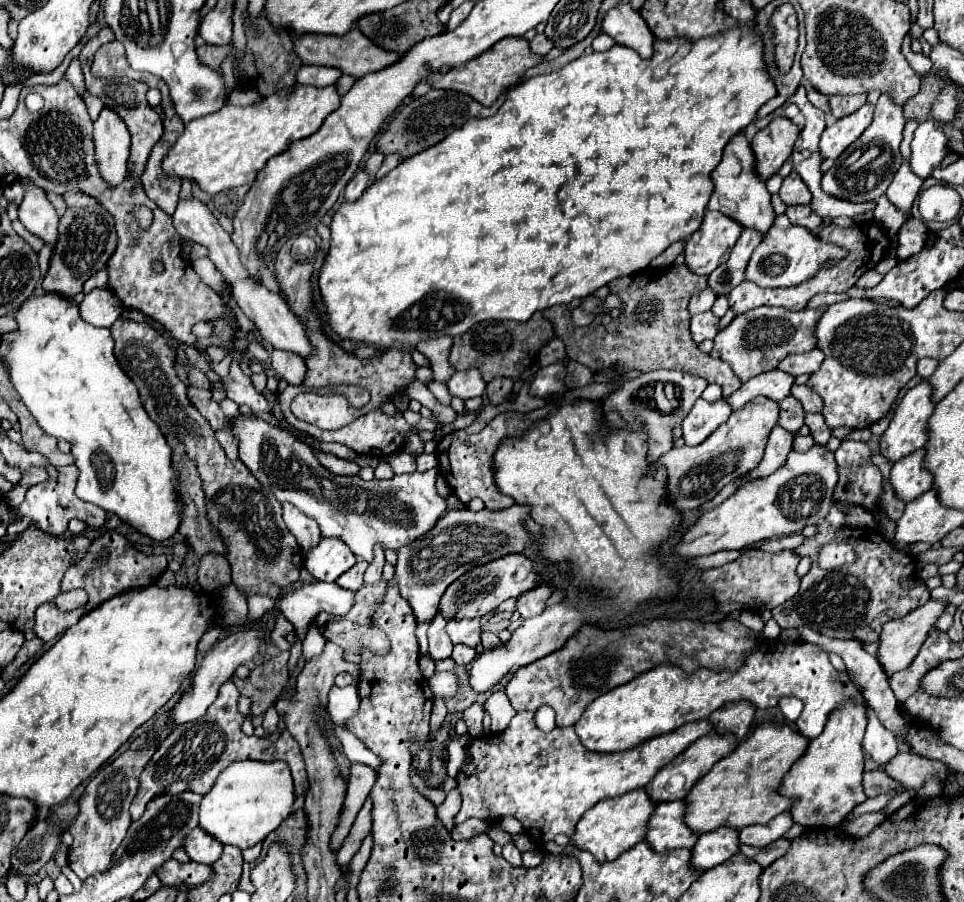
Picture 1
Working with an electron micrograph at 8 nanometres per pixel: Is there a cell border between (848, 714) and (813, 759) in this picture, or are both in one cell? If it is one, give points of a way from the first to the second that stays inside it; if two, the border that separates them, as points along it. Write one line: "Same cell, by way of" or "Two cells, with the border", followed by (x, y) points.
Same cell, by way of (827, 760)

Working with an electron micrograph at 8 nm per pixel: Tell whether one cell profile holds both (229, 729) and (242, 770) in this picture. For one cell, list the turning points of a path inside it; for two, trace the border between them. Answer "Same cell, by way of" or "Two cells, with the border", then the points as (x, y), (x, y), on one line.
Two cells, with the border (204, 794), (213, 788), (217, 777), (222, 772), (225, 772), (229, 765), (237, 761), (285, 760), (286, 764), (290, 765), (295, 795), (297, 796)

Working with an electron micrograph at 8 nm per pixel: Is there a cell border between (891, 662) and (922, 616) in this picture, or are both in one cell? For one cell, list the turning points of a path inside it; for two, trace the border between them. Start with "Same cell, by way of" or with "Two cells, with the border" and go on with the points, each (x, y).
Same cell, by way of (901, 644)

